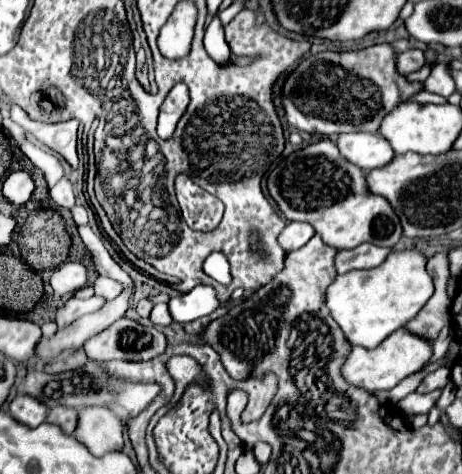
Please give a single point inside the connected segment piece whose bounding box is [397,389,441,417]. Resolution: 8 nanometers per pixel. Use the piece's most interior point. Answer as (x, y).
(413, 404)

